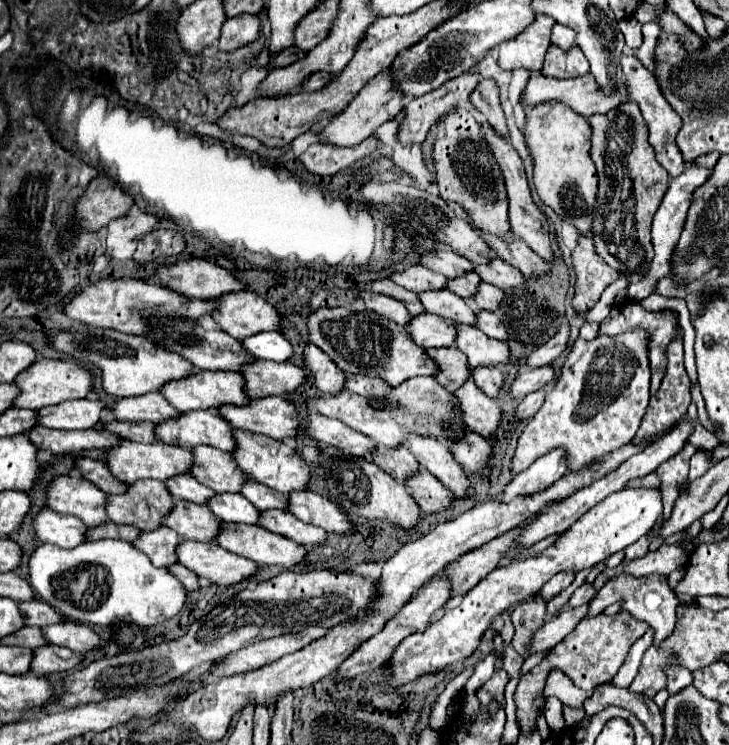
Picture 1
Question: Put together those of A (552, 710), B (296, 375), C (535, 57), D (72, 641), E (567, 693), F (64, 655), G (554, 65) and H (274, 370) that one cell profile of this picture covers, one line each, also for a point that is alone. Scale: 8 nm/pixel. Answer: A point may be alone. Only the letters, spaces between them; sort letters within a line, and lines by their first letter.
A
B H
C
D
E
F
G

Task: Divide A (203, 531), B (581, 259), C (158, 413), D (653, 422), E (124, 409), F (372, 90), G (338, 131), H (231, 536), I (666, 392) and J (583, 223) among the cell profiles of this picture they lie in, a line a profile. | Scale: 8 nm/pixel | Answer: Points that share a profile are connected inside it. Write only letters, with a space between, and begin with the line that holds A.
A
B
C E
D I
F G
H
J

